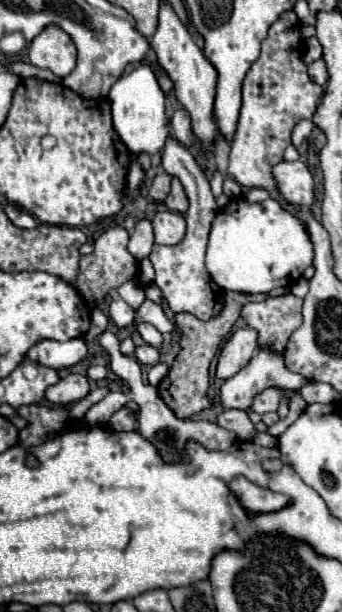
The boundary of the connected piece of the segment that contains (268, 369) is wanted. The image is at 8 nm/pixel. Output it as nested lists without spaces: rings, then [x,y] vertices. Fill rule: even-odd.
[[[271,344],[263,346],[257,350],[257,354],[251,358],[251,362],[241,368],[233,378],[225,380],[221,386],[221,404],[225,408],[239,408],[239,410],[247,410],[253,404],[253,398],[257,394],[261,394],[267,388],[283,388],[283,390],[297,390],[303,384],[307,384],[307,380],[299,374],[293,374],[287,370],[285,366],[285,358],[283,352],[277,352]]]

